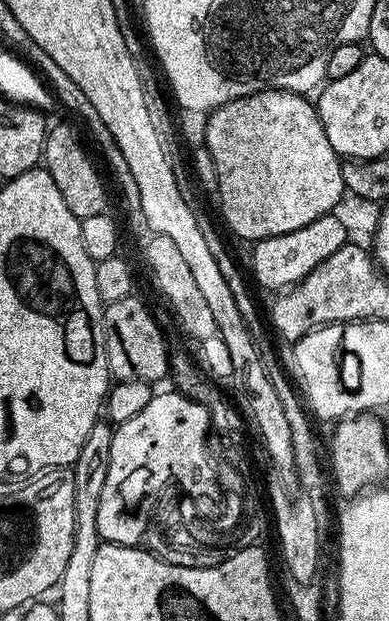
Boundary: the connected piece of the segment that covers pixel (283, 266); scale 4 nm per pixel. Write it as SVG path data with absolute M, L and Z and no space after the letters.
M334 212L327 213L324 217L313 219L305 227L297 227L297 231L289 231L285 235L276 237L267 237L264 241L254 242L251 253L251 269L255 272L255 277L267 289L274 291L283 291L288 287L295 285L313 267L325 263L333 251L337 251L342 245L348 244L345 228L340 220L334 215Z

